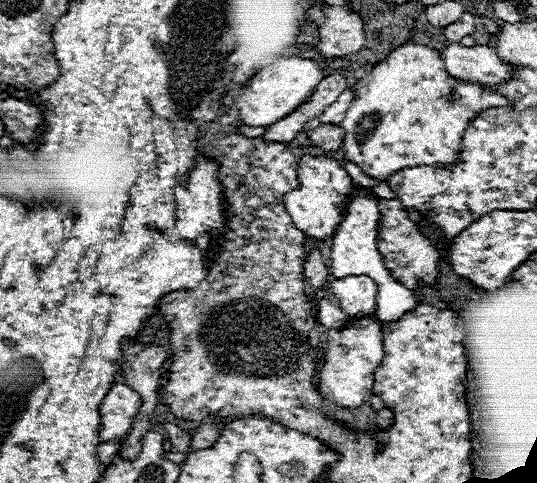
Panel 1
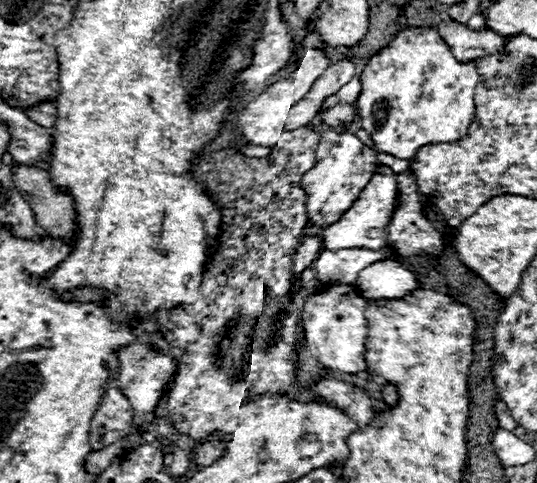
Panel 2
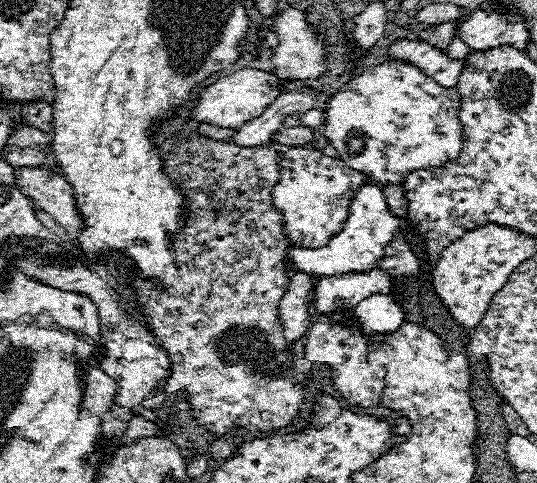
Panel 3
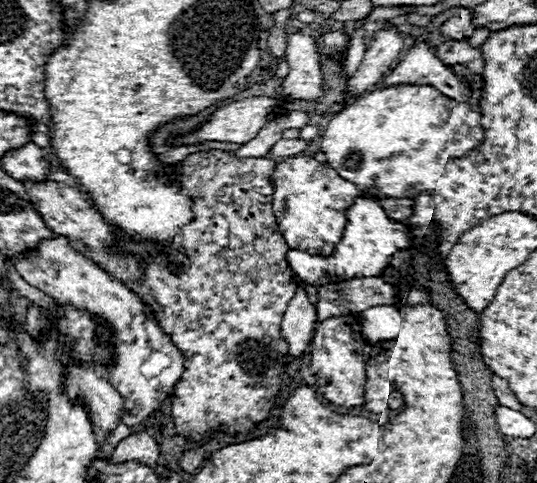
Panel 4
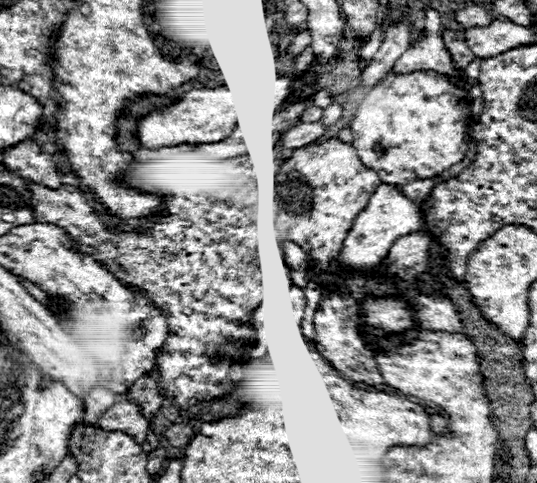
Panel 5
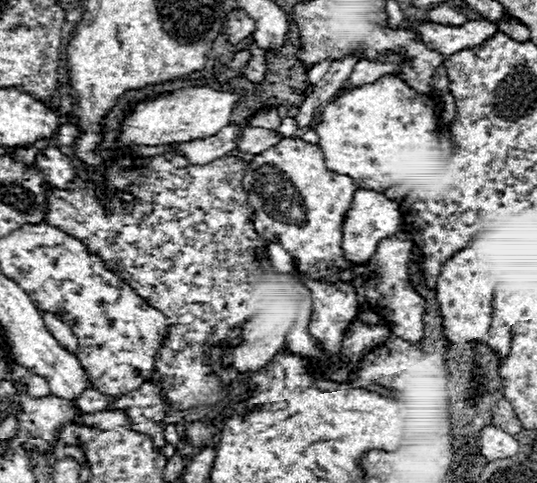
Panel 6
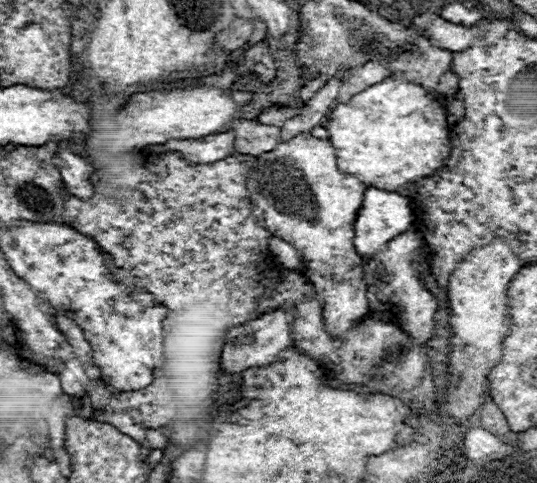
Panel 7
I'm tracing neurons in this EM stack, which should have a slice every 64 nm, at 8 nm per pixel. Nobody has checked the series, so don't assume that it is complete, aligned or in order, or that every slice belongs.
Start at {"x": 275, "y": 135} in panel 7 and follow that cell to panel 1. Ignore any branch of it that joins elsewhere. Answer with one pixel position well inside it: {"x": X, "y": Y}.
{"x": 331, "y": 138}

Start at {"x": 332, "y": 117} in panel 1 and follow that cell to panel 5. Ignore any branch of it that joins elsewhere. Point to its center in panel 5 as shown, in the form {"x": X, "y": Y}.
{"x": 332, "y": 115}

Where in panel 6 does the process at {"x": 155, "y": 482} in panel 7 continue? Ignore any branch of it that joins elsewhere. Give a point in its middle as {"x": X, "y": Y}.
{"x": 175, "y": 468}

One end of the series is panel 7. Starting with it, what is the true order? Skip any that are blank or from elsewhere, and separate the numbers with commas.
7, 6, 5, 4, 3, 2, 1

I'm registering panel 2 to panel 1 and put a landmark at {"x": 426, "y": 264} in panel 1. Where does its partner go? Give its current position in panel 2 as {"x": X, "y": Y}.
{"x": 432, "y": 248}

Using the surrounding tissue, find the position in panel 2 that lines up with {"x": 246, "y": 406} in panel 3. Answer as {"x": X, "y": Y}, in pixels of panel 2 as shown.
{"x": 227, "y": 406}

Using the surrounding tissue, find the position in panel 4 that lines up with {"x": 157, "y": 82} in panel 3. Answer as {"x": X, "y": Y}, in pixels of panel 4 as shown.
{"x": 174, "y": 104}

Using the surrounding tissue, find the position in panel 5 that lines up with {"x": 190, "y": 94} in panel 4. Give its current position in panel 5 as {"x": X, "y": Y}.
{"x": 159, "y": 78}

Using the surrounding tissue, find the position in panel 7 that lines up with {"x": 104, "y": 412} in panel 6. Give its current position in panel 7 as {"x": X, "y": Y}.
{"x": 116, "y": 410}

